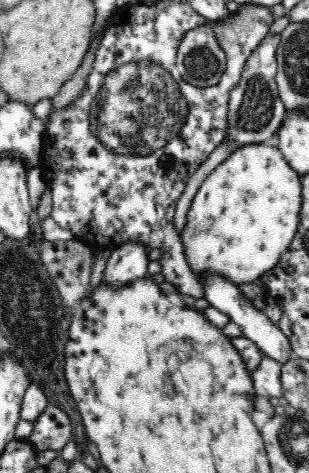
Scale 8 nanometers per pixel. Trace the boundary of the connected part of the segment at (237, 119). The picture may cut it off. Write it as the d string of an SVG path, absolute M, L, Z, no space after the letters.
M266 34L264 39L260 41L258 47L250 53L248 59L244 61L244 71L242 71L242 77L238 79L236 87L228 93L228 128L226 130L226 137L222 139L222 142L226 140L236 140L240 147L246 144L258 144L263 142L273 142L276 131L281 127L281 124L287 117L287 109L283 104L279 91L277 90L277 81L275 80L277 74L277 59L276 49L278 49L278 43L280 43L280 35L278 34Z

